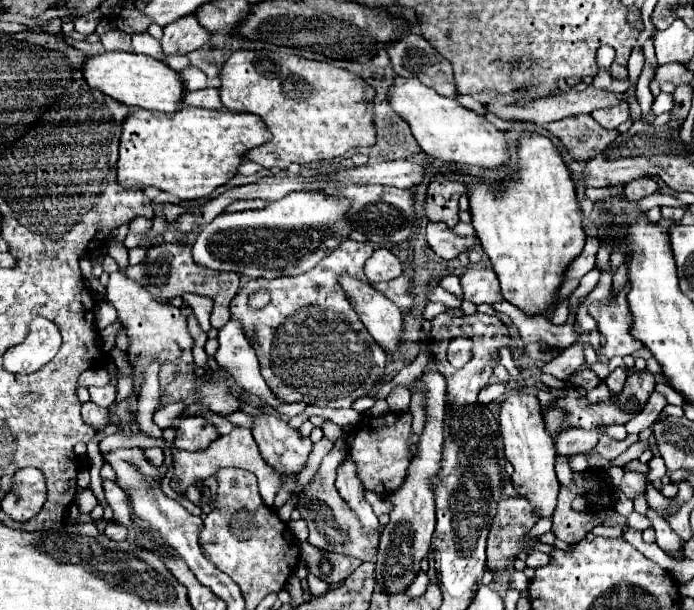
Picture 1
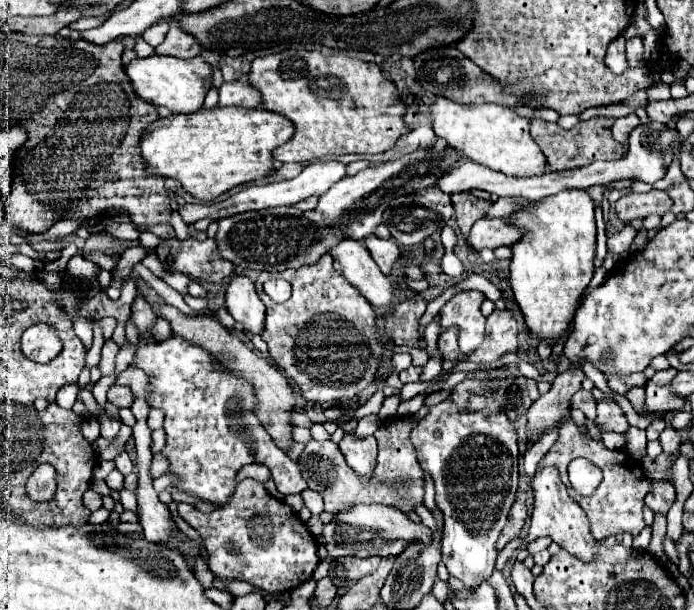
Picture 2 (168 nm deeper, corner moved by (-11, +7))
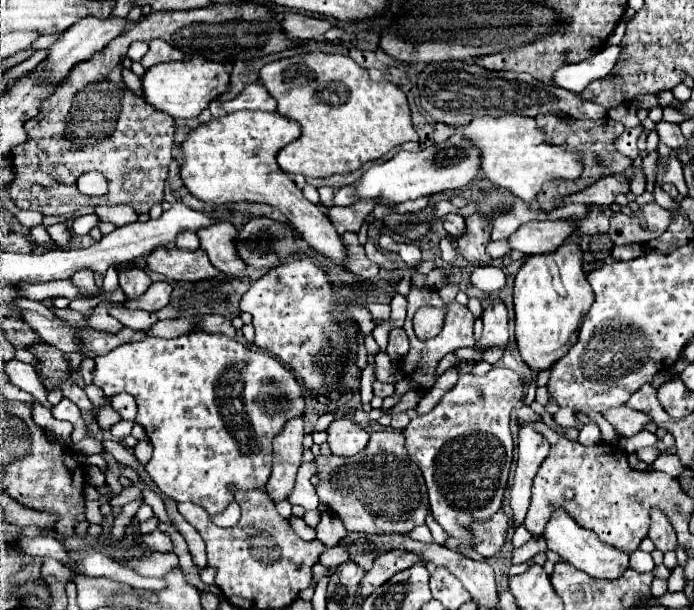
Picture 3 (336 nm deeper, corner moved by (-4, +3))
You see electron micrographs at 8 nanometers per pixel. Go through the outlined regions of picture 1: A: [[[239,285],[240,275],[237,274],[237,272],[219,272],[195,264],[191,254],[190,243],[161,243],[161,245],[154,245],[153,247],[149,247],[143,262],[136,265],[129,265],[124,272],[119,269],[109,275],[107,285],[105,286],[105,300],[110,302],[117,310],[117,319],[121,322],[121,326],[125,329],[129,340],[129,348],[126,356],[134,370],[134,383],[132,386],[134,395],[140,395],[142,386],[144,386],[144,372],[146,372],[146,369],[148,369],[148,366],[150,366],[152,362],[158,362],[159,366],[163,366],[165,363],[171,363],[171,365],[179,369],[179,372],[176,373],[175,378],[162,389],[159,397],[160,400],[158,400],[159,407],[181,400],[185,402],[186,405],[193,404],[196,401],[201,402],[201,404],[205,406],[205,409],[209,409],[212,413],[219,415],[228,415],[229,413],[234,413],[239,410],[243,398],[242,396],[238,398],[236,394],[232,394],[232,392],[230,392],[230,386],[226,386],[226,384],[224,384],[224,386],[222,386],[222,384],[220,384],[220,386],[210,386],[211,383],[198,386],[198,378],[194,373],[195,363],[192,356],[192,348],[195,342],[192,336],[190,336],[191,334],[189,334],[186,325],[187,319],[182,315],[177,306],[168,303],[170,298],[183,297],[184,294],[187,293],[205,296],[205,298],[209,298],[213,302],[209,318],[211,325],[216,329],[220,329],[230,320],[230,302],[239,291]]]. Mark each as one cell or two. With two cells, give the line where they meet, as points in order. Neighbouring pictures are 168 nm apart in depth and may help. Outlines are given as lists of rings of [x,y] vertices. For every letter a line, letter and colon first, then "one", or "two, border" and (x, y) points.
A: two, border (124, 271), (158, 301), (167, 303)

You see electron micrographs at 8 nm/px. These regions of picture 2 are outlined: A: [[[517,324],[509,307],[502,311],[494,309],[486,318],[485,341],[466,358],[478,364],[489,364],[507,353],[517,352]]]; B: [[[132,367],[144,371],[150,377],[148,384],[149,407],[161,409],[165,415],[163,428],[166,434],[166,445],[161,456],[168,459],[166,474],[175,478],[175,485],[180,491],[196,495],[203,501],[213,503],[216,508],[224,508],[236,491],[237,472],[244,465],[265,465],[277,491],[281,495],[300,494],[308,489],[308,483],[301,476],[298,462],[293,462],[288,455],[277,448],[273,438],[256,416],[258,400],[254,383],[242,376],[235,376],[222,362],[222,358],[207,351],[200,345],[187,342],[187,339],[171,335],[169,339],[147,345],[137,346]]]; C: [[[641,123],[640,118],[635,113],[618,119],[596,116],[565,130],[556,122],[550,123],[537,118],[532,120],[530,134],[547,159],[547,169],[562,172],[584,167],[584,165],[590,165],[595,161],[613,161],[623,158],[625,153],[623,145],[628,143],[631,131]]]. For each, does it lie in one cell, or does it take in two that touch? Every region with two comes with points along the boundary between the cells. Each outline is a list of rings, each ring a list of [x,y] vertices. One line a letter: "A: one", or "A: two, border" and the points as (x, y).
A: one
B: one
C: two, border (614, 119), (611, 124), (611, 133), (622, 145)

